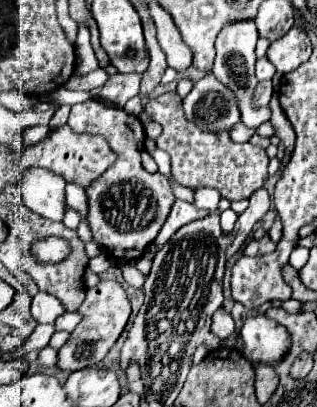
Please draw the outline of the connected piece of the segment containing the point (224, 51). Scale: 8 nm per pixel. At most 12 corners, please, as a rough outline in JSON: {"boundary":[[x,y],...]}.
{"boundary":[[254,20],[216,38],[214,76],[236,92],[242,122],[258,128],[270,108],[252,108],[258,32]]}

